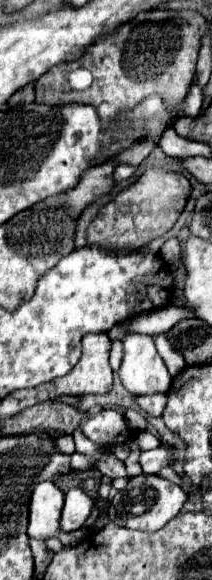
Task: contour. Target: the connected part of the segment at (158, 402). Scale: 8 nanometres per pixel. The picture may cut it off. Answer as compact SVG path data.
M145 394L145 396L137 396L135 402L139 404L139 408L143 412L147 412L149 416L163 416L163 410L165 410L165 400L167 400L167 394Z

